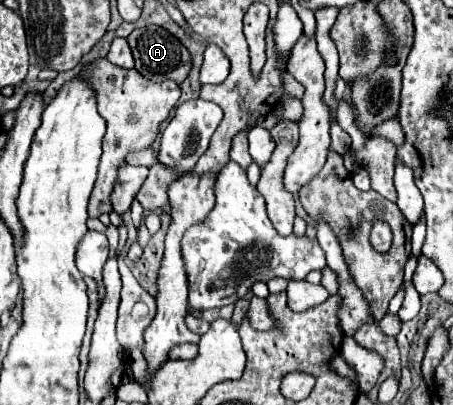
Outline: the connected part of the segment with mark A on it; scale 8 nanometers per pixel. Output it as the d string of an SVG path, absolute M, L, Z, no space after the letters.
M145 25L135 29L129 37L129 47L133 51L135 57L135 69L153 81L163 81L163 79L173 79L177 83L181 83L189 71L191 71L191 53L187 51L187 47L175 37L171 35L167 29L159 27L159 25Z

